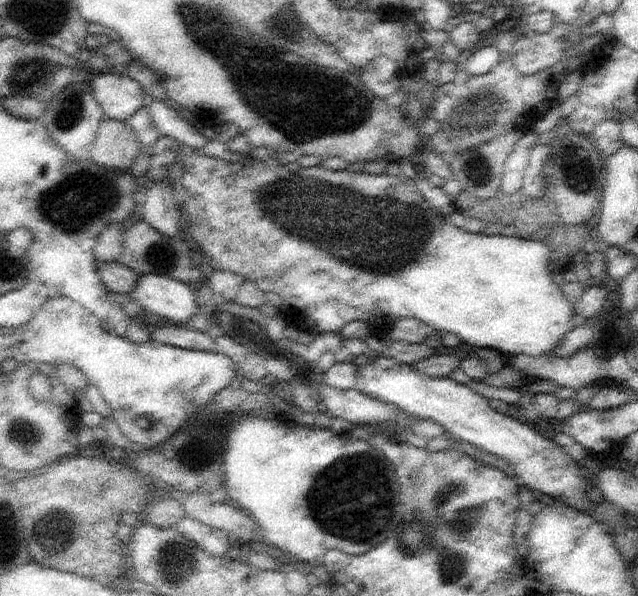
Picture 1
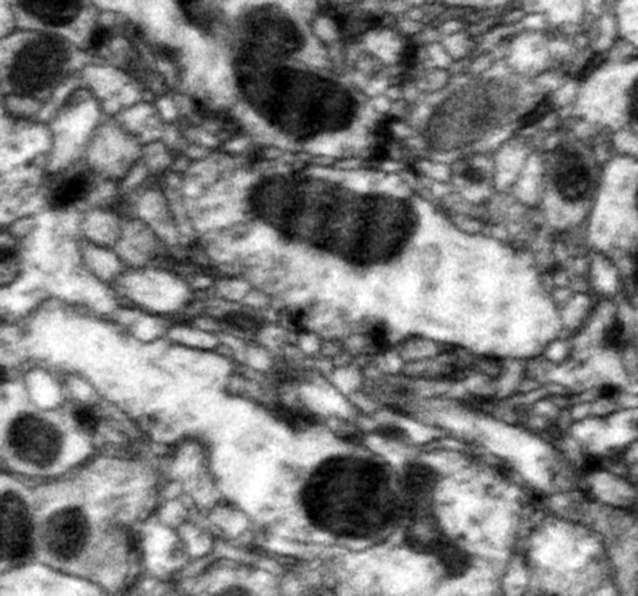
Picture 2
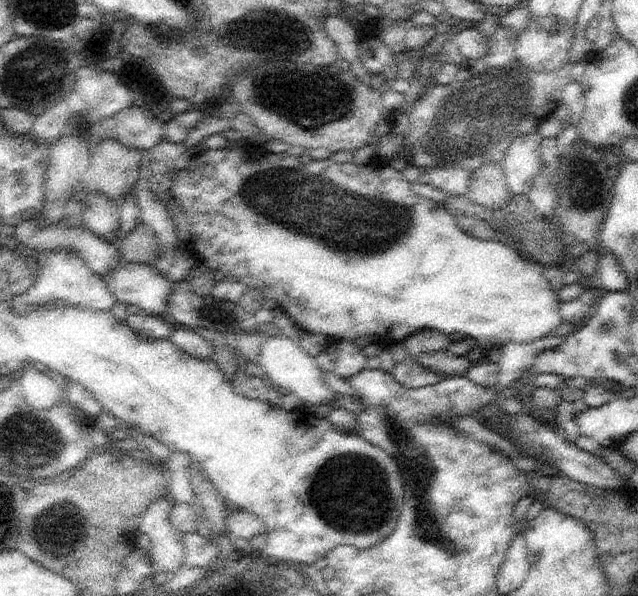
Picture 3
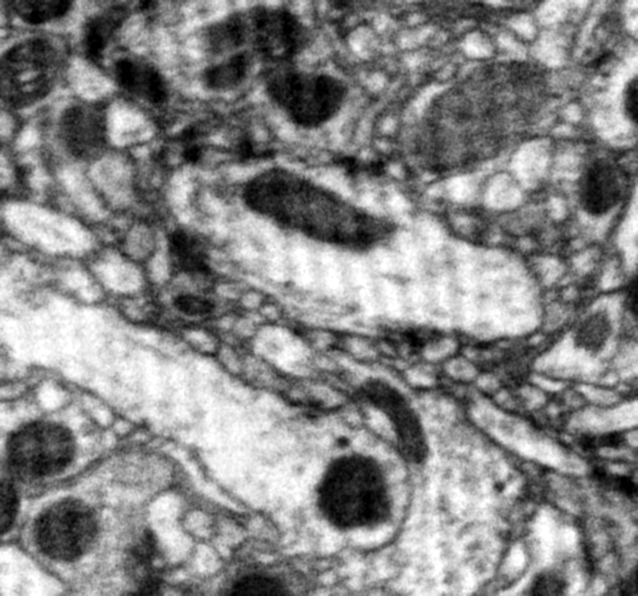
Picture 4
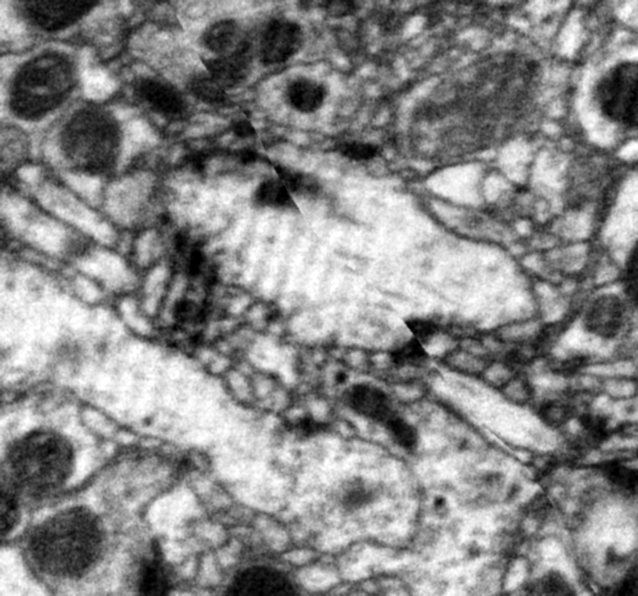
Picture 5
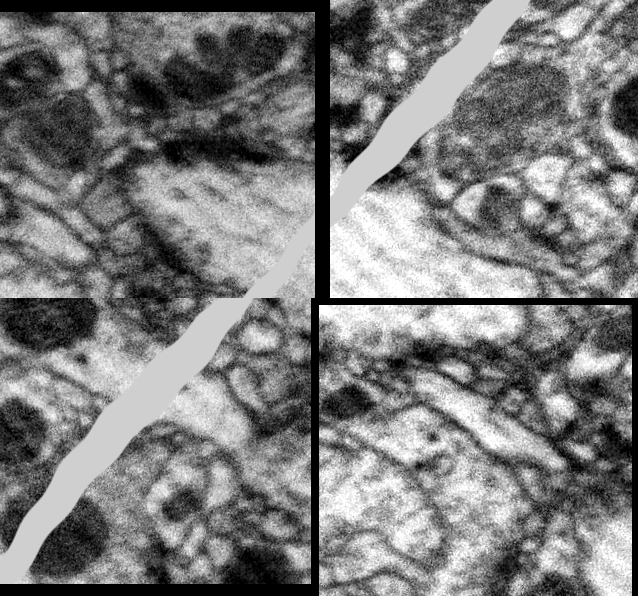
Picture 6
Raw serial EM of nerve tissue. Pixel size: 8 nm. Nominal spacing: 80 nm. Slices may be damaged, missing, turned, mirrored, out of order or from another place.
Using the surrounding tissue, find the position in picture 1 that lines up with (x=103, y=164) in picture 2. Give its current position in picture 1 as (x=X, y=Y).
(x=107, y=170)

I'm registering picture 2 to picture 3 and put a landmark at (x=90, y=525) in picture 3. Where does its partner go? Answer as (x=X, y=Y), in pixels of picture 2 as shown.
(x=98, y=527)

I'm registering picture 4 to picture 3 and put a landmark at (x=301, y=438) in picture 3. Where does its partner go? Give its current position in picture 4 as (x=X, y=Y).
(x=308, y=432)

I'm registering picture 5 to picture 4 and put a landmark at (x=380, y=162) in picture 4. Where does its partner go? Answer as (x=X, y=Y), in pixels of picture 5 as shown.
(x=380, y=148)

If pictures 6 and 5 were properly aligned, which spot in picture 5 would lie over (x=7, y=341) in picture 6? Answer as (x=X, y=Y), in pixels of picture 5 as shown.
(x=40, y=377)

